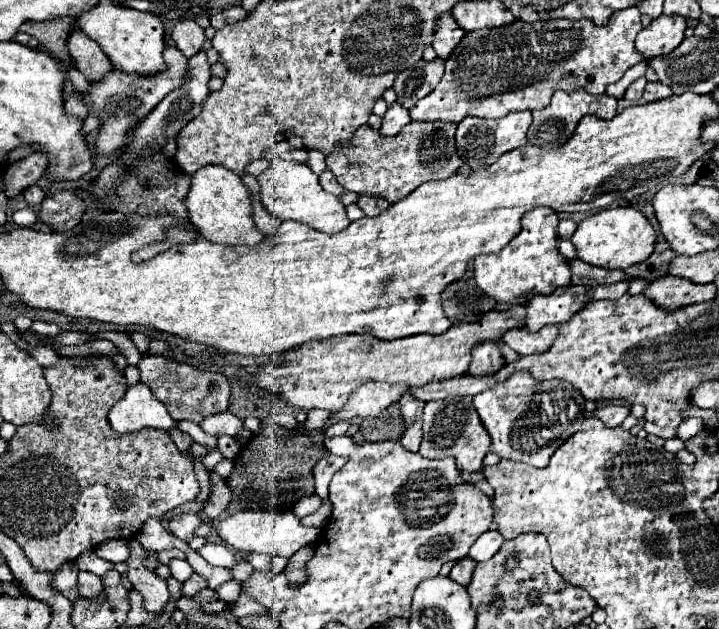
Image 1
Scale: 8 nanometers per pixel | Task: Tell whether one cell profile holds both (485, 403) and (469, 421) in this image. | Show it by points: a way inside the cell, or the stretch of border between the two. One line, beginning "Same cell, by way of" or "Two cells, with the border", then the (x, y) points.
Two cells, with the border (473, 396), (474, 407), (478, 411), (481, 422), (491, 437), (491, 452)

